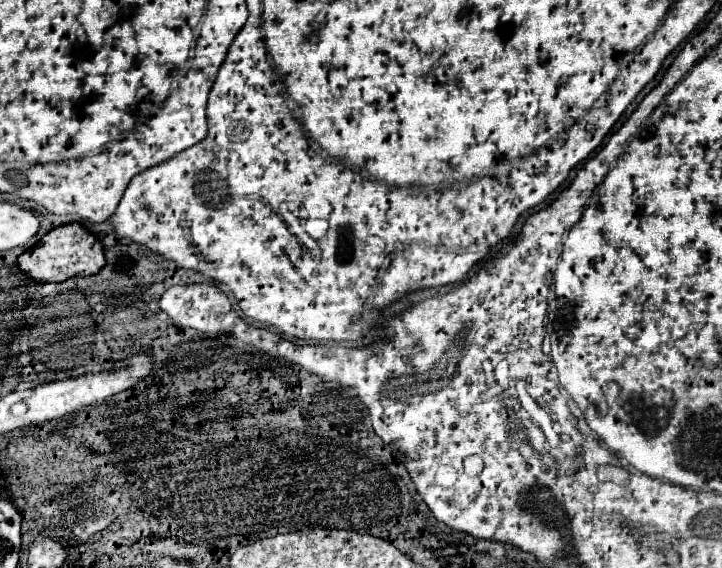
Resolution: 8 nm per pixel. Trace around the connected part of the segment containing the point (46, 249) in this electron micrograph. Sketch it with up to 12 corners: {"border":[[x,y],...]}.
{"border":[[80,223],[52,229],[18,257],[40,283],[96,275],[104,247]]}

